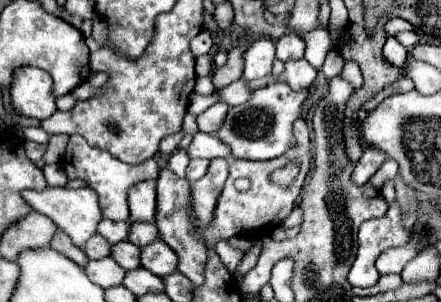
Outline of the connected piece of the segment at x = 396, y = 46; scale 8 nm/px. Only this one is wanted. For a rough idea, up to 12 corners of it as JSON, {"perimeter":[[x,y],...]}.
{"perimeter":[[394,37],[386,39],[382,53],[390,65],[404,67],[408,51]]}

